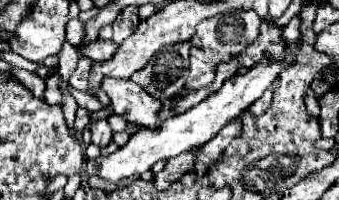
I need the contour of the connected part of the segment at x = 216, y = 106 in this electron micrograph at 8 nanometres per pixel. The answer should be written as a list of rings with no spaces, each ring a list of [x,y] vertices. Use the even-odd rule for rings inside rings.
[[[295,16],[285,28],[283,28],[283,40],[287,44],[287,52],[285,52],[285,60],[283,62],[275,62],[271,66],[265,64],[257,64],[255,68],[247,70],[247,74],[235,74],[233,78],[225,80],[225,84],[211,96],[207,96],[203,102],[199,102],[197,106],[189,108],[183,114],[171,116],[163,122],[161,130],[137,130],[129,142],[125,146],[121,146],[117,152],[109,154],[109,156],[99,156],[95,160],[87,160],[87,174],[89,176],[99,176],[107,182],[119,182],[123,178],[135,176],[135,174],[143,174],[147,170],[153,168],[155,162],[159,160],[167,160],[173,158],[181,152],[187,152],[191,148],[203,146],[205,142],[209,142],[211,138],[217,136],[217,132],[235,116],[239,116],[243,110],[247,110],[257,98],[261,98],[261,94],[271,86],[271,82],[279,76],[279,72],[289,66],[289,58],[293,58],[293,50],[297,50],[297,40],[299,40],[299,16]]]

